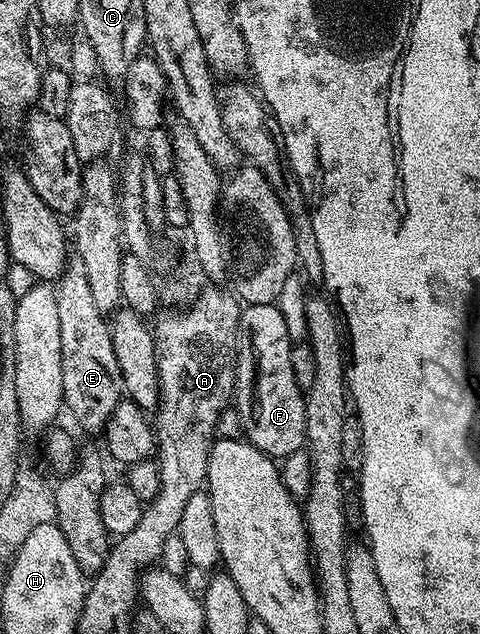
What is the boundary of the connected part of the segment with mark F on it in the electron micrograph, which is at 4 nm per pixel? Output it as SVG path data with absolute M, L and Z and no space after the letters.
M275 302L244 305L241 326L251 341L251 354L255 357L255 427L249 441L262 454L272 460L287 458L304 449L305 394L297 384L293 372L291 347L292 331L287 329L285 316Z

